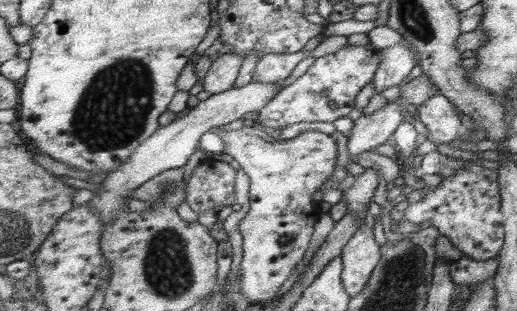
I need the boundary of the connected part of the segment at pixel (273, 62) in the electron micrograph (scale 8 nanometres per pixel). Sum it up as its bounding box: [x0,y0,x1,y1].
[252,33,324,84]

